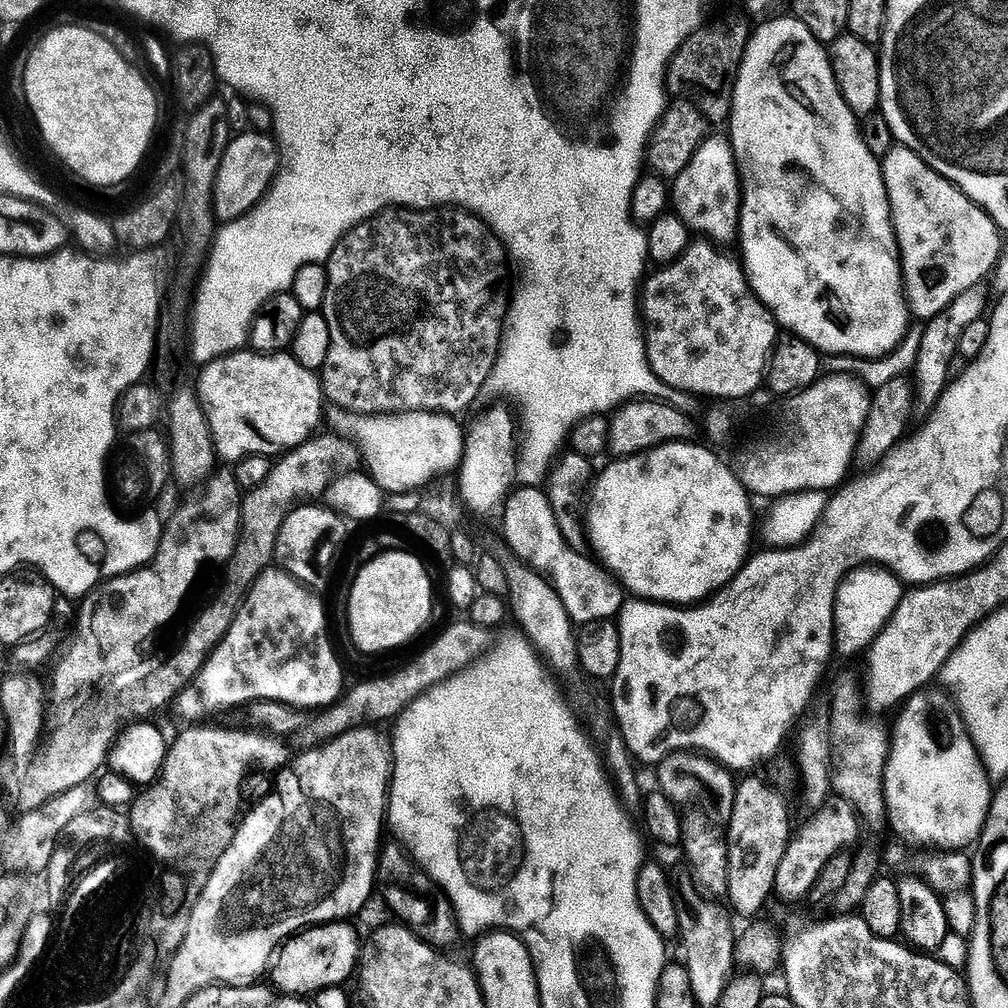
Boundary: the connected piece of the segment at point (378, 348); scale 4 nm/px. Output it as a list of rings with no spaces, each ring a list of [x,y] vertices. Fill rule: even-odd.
[[[445,206],[443,208],[425,208],[417,210],[414,208],[385,208],[377,216],[371,216],[364,220],[357,228],[352,228],[345,236],[340,239],[338,246],[333,250],[332,256],[326,262],[328,269],[328,285],[326,286],[326,302],[323,306],[326,322],[330,322],[330,354],[326,354],[326,362],[322,369],[322,387],[324,389],[324,398],[329,405],[341,408],[344,414],[354,416],[395,416],[401,412],[438,412],[445,416],[453,418],[459,417],[459,412],[464,412],[480,396],[480,391],[489,387],[492,379],[492,371],[500,357],[500,342],[504,339],[506,321],[510,315],[510,292],[508,296],[508,262],[510,263],[510,253],[504,247],[504,241],[480,219],[479,216],[473,216],[471,212],[465,212],[459,208]]]

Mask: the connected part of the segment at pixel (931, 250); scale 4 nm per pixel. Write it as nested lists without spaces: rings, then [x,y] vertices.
[[[894,146],[882,157],[884,185],[888,191],[896,247],[900,250],[900,267],[904,278],[904,294],[913,317],[927,322],[945,315],[952,305],[972,288],[983,285],[1000,261],[1001,229],[964,191],[938,174],[918,154],[903,146]]]

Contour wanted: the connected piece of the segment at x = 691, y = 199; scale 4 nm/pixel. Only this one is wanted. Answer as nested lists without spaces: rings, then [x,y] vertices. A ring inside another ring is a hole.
[[[709,135],[694,154],[690,166],[675,177],[670,188],[670,200],[674,212],[693,231],[702,230],[710,240],[737,239],[740,231],[740,173],[736,171],[736,159],[727,139]]]

